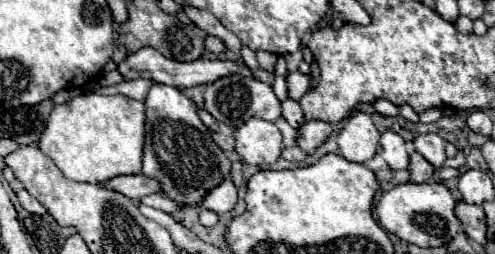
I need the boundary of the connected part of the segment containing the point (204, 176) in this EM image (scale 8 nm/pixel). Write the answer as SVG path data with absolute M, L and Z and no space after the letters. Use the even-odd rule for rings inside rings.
M153 83L145 97L145 149L143 173L155 177L163 193L179 205L199 205L203 195L229 177L231 161L211 139L209 129L201 123L197 107L179 87Z

